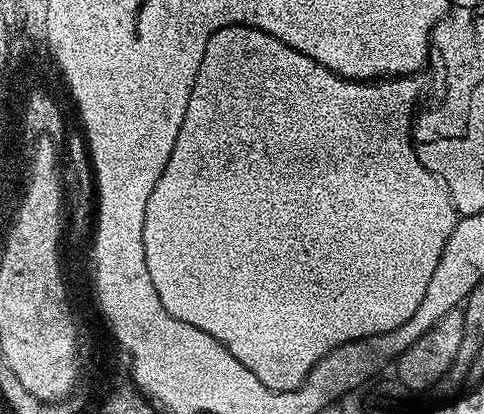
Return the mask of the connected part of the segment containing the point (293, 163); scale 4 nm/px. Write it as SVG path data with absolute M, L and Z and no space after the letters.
M225 24L212 37L204 41L204 53L202 62L196 66L196 77L194 86L188 89L188 105L186 114L180 119L178 130L178 142L174 142L174 150L170 154L170 162L166 162L166 170L162 170L162 178L158 178L158 186L150 193L146 202L146 214L142 218L140 230L140 242L146 250L146 270L150 270L150 282L154 282L154 290L158 290L158 298L162 306L167 307L167 313L178 318L180 322L186 322L190 326L198 326L198 330L207 332L215 337L220 345L232 352L231 359L237 364L244 366L263 386L274 392L293 392L298 390L308 379L308 375L316 368L317 362L326 354L330 354L338 346L349 344L355 340L367 340L370 336L377 336L383 332L394 330L402 326L422 306L422 298L426 298L426 286L430 286L430 277L434 275L434 266L438 266L438 258L442 258L442 250L446 250L446 242L454 230L458 213L454 202L450 198L448 189L437 176L418 158L412 142L412 126L414 117L417 115L417 108L414 106L414 98L409 92L415 75L393 76L379 80L343 80L338 72L326 70L324 64L319 64L315 56L302 54L300 49L286 46L284 40L274 38L271 32L264 32L258 26L250 24Z

